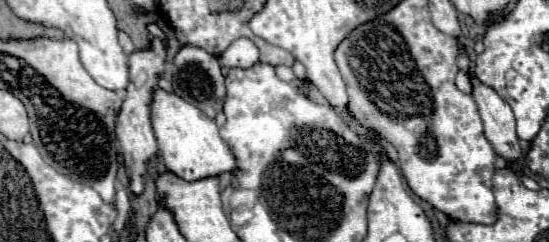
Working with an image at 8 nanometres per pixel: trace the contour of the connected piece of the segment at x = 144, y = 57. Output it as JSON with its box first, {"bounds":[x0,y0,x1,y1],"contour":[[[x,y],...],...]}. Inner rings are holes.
{"bounds":[116,37,166,193],"contour":[[[150,37],[148,49],[136,49],[128,55],[130,85],[128,85],[122,109],[118,113],[118,119],[116,119],[116,137],[120,141],[126,173],[130,175],[130,189],[134,193],[144,191],[142,175],[148,169],[148,159],[158,153],[158,145],[156,145],[156,137],[154,137],[154,129],[150,121],[150,105],[152,105],[152,93],[158,87],[158,79],[164,75],[164,63],[166,63],[166,45],[162,43],[160,37]]]}

